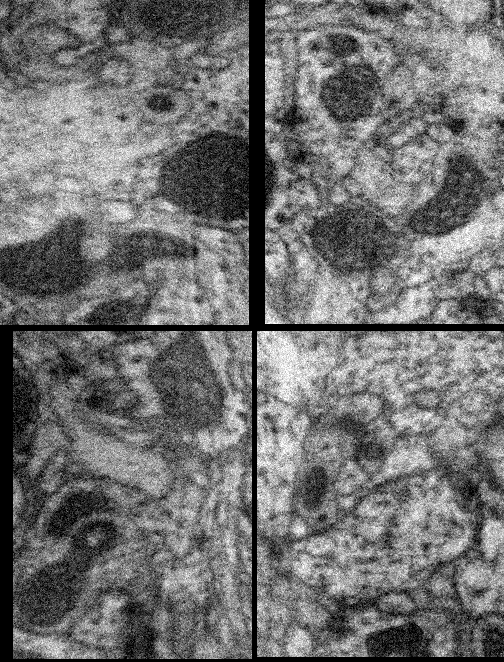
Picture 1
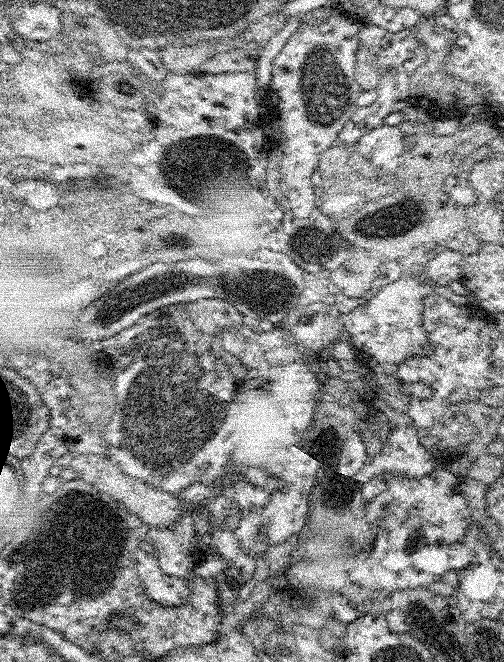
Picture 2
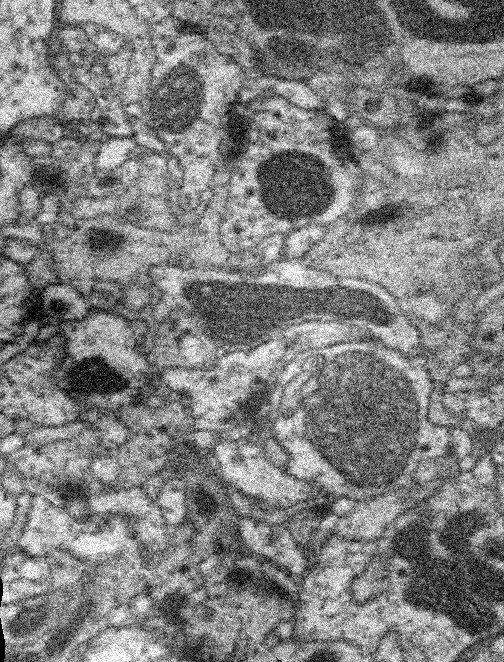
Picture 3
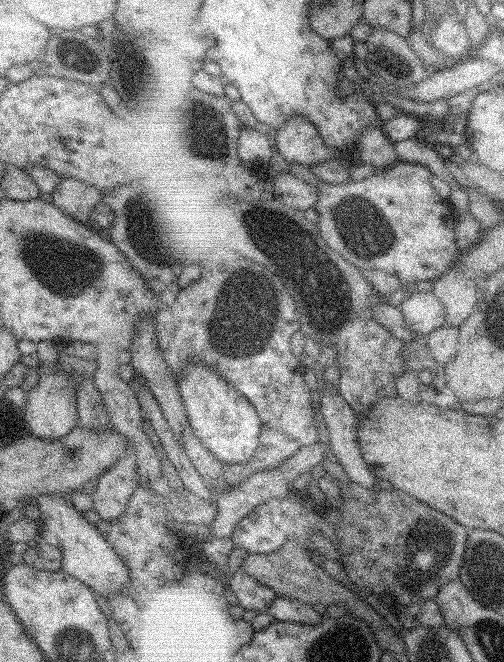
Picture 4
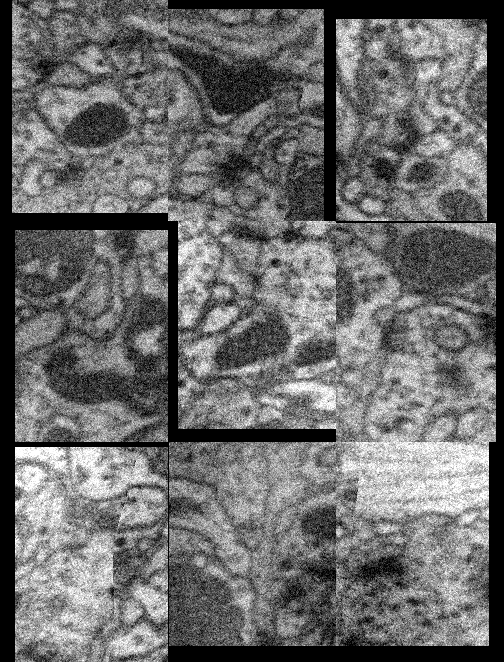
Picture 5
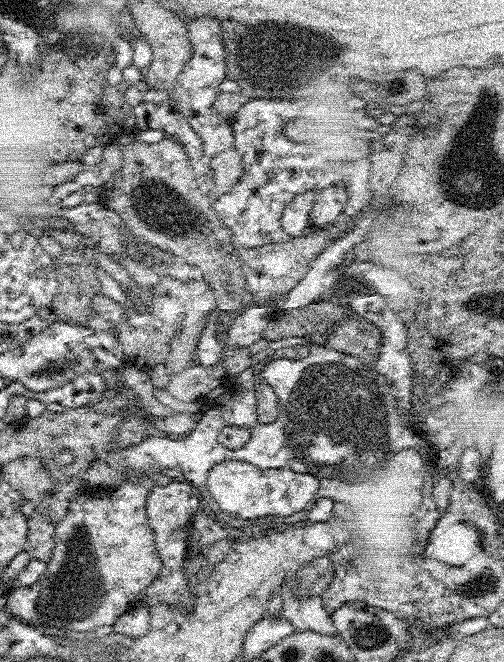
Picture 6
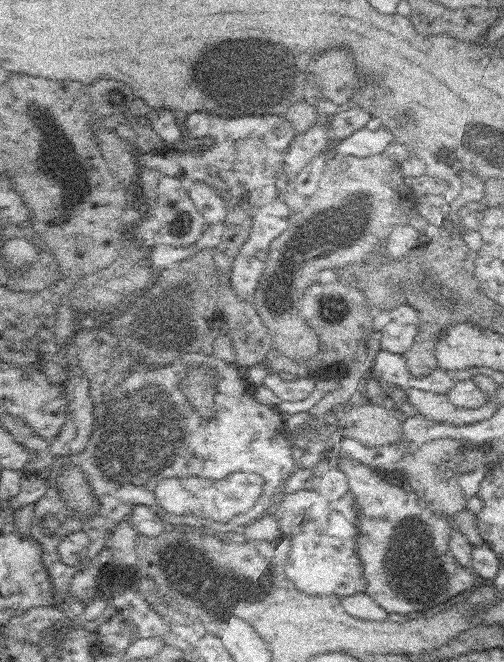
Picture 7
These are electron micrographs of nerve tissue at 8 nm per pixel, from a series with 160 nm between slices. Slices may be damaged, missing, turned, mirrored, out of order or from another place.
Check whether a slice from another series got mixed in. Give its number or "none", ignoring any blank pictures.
4

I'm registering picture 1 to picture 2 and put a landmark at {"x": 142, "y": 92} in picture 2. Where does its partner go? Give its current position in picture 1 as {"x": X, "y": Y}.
{"x": 161, "y": 99}

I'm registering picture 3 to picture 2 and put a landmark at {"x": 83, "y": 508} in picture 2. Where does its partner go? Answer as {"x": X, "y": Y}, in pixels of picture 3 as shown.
{"x": 446, "y": 505}

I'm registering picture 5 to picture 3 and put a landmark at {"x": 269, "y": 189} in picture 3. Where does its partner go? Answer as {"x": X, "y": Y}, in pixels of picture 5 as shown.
{"x": 428, "y": 386}

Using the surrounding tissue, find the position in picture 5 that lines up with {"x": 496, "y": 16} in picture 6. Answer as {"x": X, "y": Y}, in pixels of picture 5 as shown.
{"x": 463, "y": 462}

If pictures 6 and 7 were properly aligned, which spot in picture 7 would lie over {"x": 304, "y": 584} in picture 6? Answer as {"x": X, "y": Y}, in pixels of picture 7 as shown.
{"x": 174, "y": 596}

